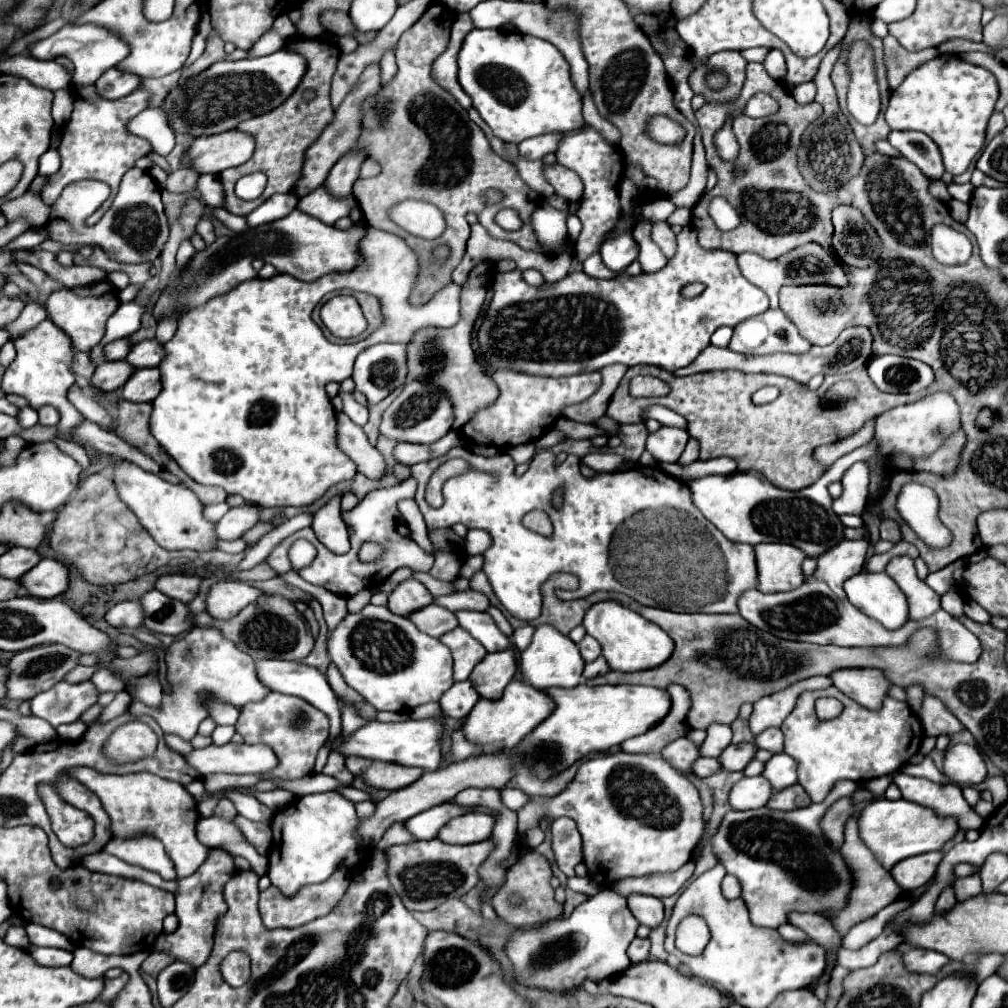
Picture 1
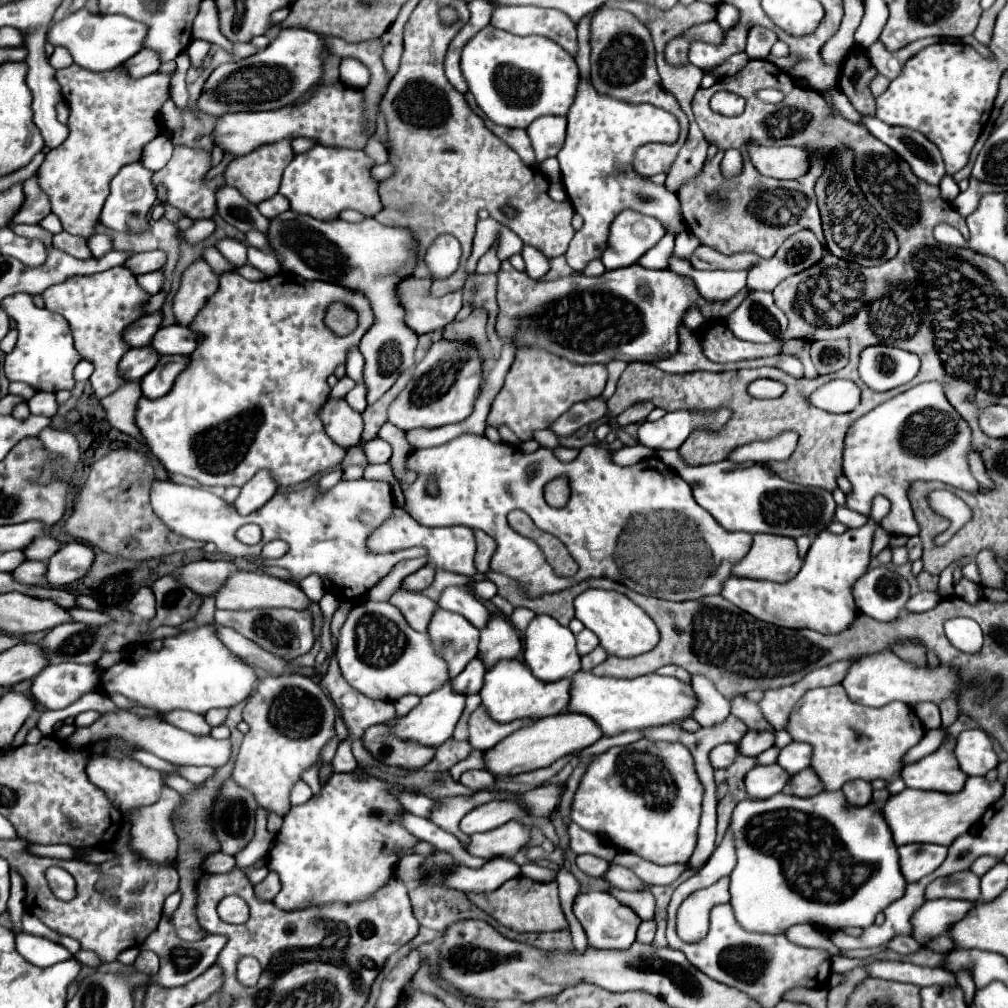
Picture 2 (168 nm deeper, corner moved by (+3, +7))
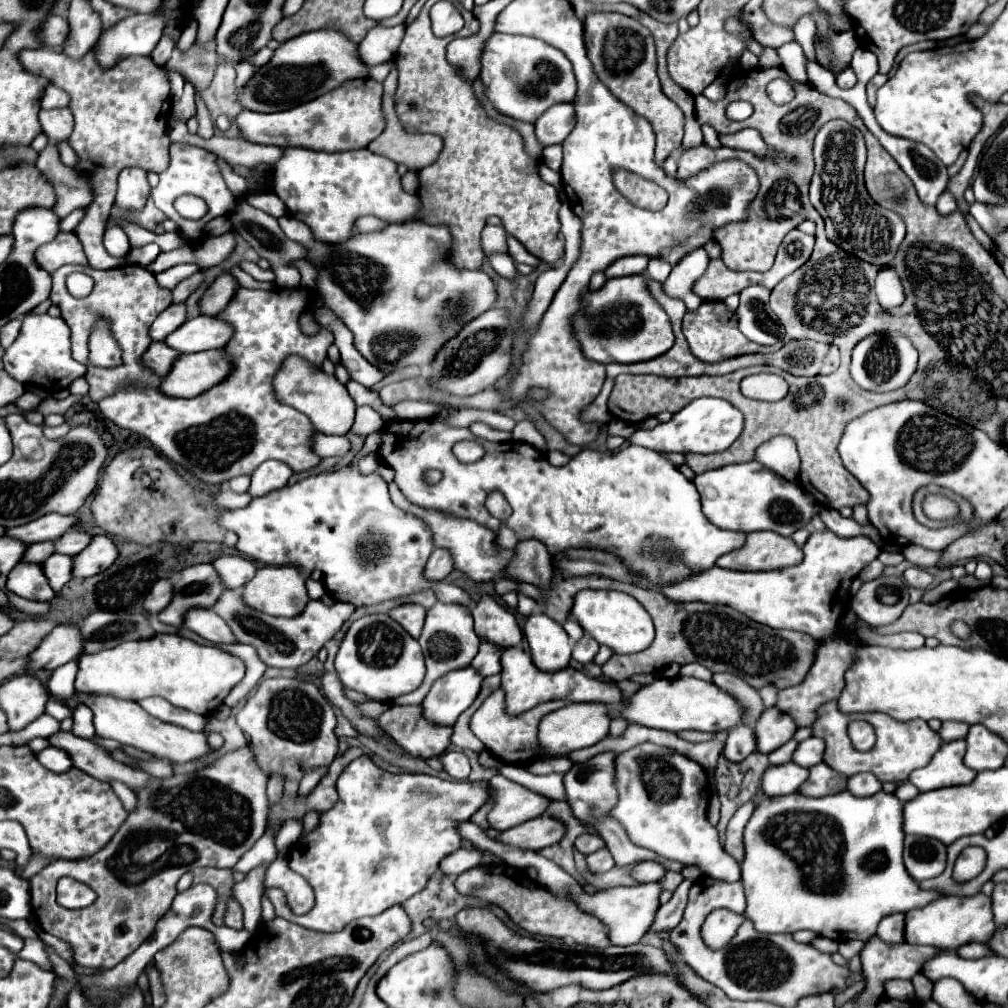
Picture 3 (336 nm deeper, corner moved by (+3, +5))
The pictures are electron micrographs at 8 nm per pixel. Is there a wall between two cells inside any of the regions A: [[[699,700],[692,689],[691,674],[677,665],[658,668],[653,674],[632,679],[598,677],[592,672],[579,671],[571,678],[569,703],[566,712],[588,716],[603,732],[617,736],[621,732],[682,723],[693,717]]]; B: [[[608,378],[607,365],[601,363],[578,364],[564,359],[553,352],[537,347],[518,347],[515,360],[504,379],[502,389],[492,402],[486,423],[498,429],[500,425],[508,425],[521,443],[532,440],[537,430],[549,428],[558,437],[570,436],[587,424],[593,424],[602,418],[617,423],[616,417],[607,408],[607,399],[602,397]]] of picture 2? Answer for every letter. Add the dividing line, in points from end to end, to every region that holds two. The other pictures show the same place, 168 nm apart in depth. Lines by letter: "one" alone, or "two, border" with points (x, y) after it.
A: two, border (654, 673), (677, 677), (690, 683)
B: two, border (601, 395), (574, 403), (549, 427)

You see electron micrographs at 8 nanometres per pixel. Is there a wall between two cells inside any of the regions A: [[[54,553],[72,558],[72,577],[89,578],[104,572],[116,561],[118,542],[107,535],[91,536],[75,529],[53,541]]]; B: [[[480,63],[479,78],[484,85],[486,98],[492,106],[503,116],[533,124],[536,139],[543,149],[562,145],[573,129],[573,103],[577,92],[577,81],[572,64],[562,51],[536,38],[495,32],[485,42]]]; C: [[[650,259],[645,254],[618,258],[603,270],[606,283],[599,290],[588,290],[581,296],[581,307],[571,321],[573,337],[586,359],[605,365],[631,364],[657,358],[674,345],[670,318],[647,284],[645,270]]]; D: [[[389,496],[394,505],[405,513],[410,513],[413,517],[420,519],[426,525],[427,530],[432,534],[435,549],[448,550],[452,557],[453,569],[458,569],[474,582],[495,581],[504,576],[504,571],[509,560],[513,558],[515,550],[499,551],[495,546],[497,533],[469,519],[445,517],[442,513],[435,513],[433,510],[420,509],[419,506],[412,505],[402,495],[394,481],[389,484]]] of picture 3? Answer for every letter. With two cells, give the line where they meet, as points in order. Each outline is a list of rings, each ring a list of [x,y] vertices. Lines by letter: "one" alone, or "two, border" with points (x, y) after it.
A: two, border (93, 536), (84, 547), (70, 556)
B: two, border (572, 103), (556, 103), (552, 105), (533, 125)
C: two, border (644, 273), (632, 273), (606, 279)
D: one

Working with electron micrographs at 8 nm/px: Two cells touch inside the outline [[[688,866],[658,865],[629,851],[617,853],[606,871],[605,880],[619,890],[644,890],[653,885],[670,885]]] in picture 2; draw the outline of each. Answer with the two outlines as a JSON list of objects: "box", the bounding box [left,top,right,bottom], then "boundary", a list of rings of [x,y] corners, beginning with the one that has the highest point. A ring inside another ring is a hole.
[{"box":[611,851,688,887],"boundary":[[[629,851],[618,852],[611,864],[624,865],[625,868],[636,874],[640,880],[643,880],[644,884],[647,884],[647,887],[670,885],[688,867],[685,864],[654,864],[654,862],[649,862],[644,857],[630,853]]]},{"box":[605,864,647,891],"boundary":[[[620,864],[610,865],[609,870],[606,871],[605,880],[619,890],[639,891],[647,889],[647,884],[644,884],[643,880],[640,880],[636,874]]]}]

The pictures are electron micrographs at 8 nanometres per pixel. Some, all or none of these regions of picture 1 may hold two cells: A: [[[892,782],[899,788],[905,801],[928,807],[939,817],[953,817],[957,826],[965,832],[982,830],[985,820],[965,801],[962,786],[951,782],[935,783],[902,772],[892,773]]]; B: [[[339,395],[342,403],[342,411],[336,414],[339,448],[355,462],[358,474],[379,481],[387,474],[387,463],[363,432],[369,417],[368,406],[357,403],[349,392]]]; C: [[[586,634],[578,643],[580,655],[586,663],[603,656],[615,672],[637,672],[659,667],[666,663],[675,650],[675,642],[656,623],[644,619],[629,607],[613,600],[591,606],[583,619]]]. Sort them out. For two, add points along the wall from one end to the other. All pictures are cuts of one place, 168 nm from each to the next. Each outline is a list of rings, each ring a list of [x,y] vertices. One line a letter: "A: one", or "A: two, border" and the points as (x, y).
A: one
B: two, border (341, 412), (352, 420), (362, 427)
C: two, border (586, 634), (590, 634), (596, 640), (602, 655)

